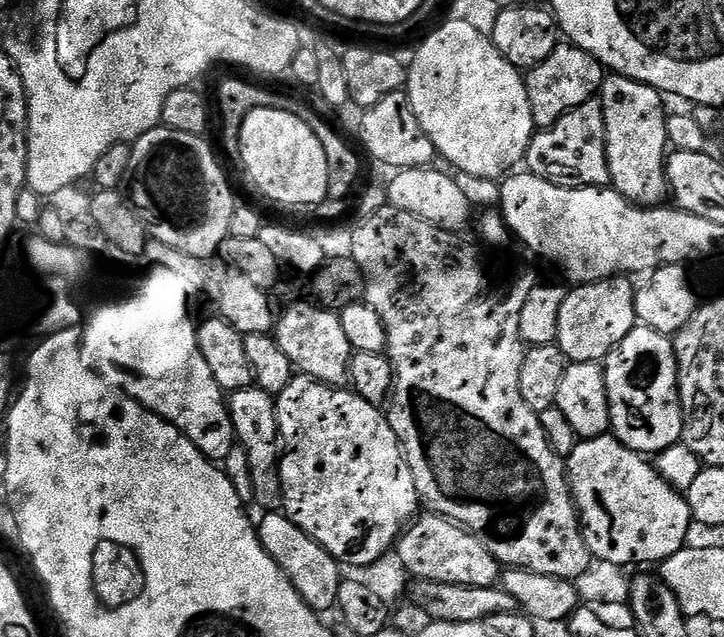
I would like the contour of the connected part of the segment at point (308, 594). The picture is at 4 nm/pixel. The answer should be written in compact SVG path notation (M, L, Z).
M268 510L263 513L264 517L258 520L258 535L266 554L274 558L274 562L290 578L294 590L300 597L312 607L313 612L325 614L324 612L333 611L338 602L338 590L342 579L342 565L340 561L314 542L306 530L294 526L290 518L280 510Z

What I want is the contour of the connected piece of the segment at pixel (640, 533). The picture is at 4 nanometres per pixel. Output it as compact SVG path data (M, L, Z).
M605 434L593 440L580 440L573 452L566 458L568 486L572 490L572 500L576 503L576 511L580 513L580 527L584 529L584 541L586 542L589 552L592 553L595 559L605 560L606 562L616 563L621 566L627 566L627 564L653 564L653 566L656 566L670 559L675 552L681 552L685 547L687 531L690 530L690 526L693 522L692 511L690 510L688 501L681 493L677 492L671 484L666 483L666 481L660 477L660 473L656 471L655 467L653 467L649 461L647 464L644 460L647 459L645 459L641 453L630 450L612 434Z

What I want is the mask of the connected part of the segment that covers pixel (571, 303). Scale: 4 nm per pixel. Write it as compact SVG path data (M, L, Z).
M613 276L610 280L582 284L569 291L566 302L562 302L562 314L558 314L558 338L556 339L562 354L569 362L594 364L603 361L604 357L610 354L610 350L614 350L618 342L622 342L622 338L626 338L626 334L630 334L630 330L637 327L636 288L630 281L628 276Z

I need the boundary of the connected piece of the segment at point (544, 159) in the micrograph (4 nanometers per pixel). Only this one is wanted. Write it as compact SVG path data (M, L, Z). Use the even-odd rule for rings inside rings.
M593 98L582 102L574 110L570 110L554 126L539 129L533 135L526 157L527 171L535 176L557 184L563 188L607 188L611 185L610 170L606 162L606 122L602 118L602 106L599 99Z

